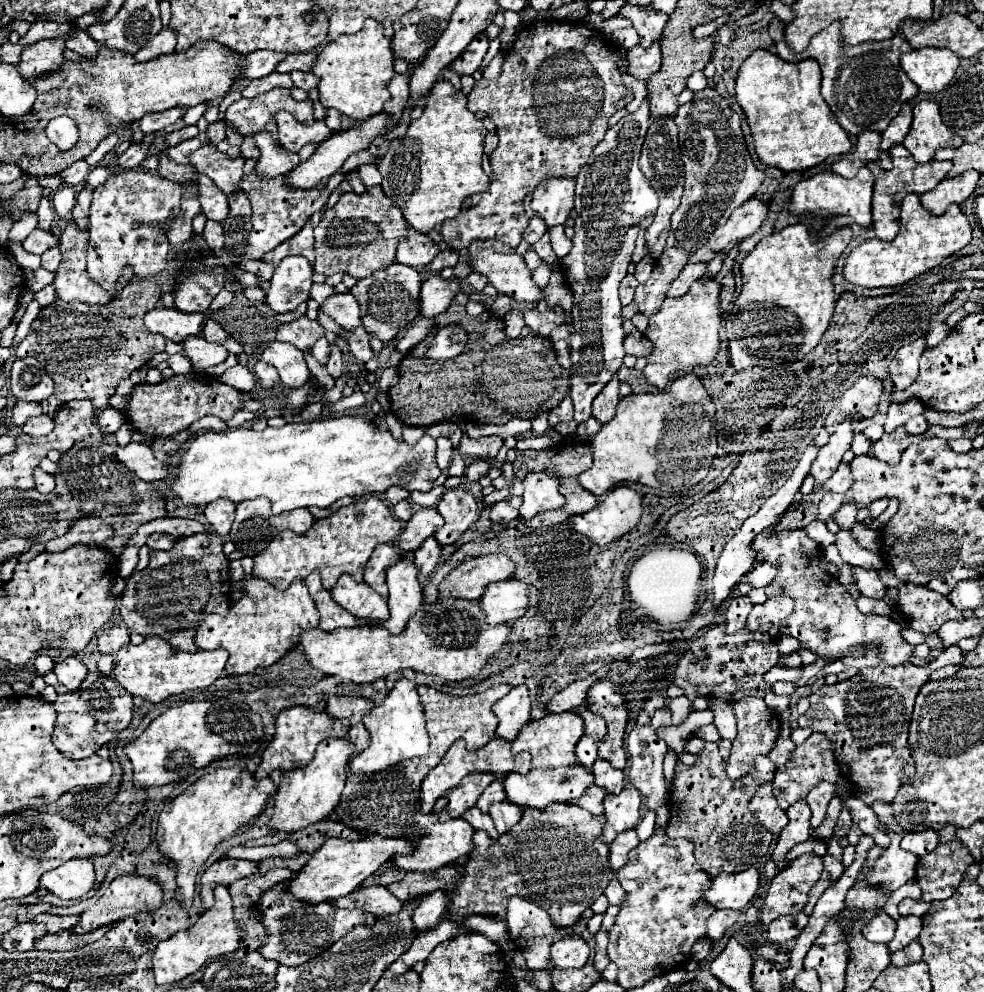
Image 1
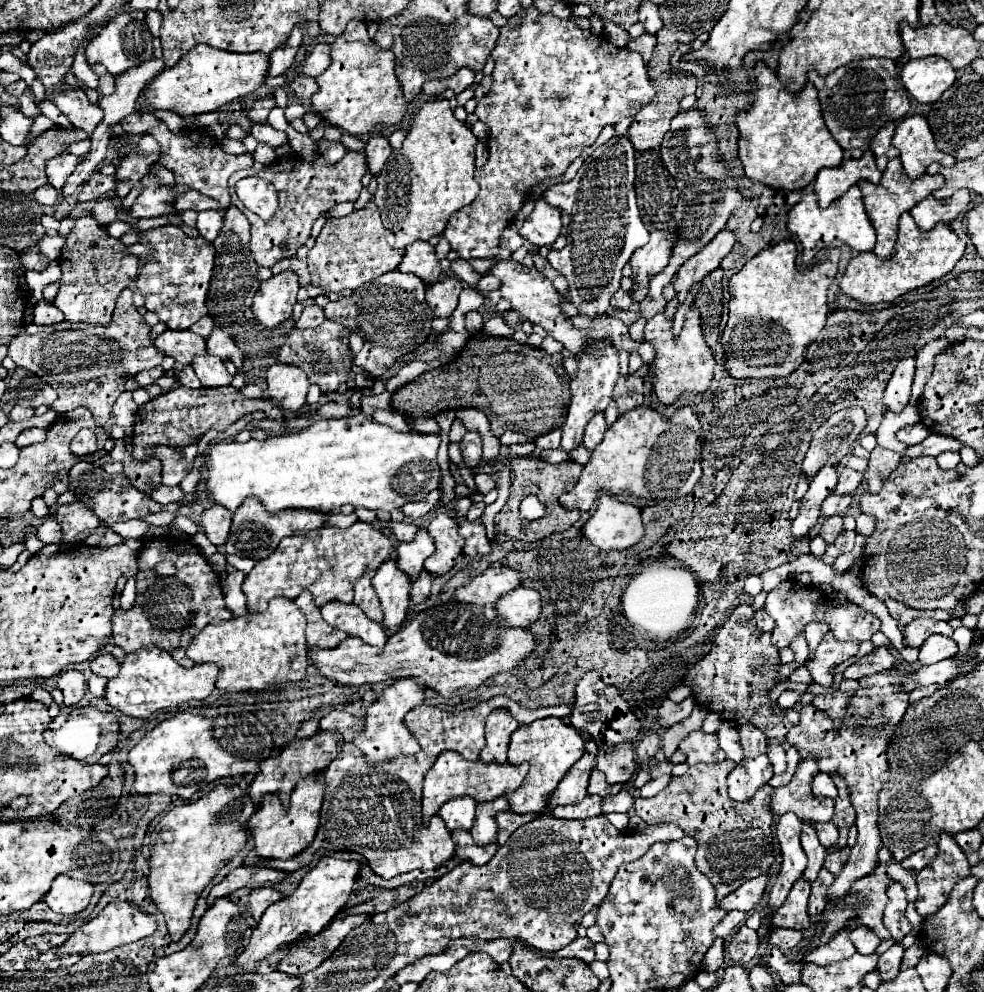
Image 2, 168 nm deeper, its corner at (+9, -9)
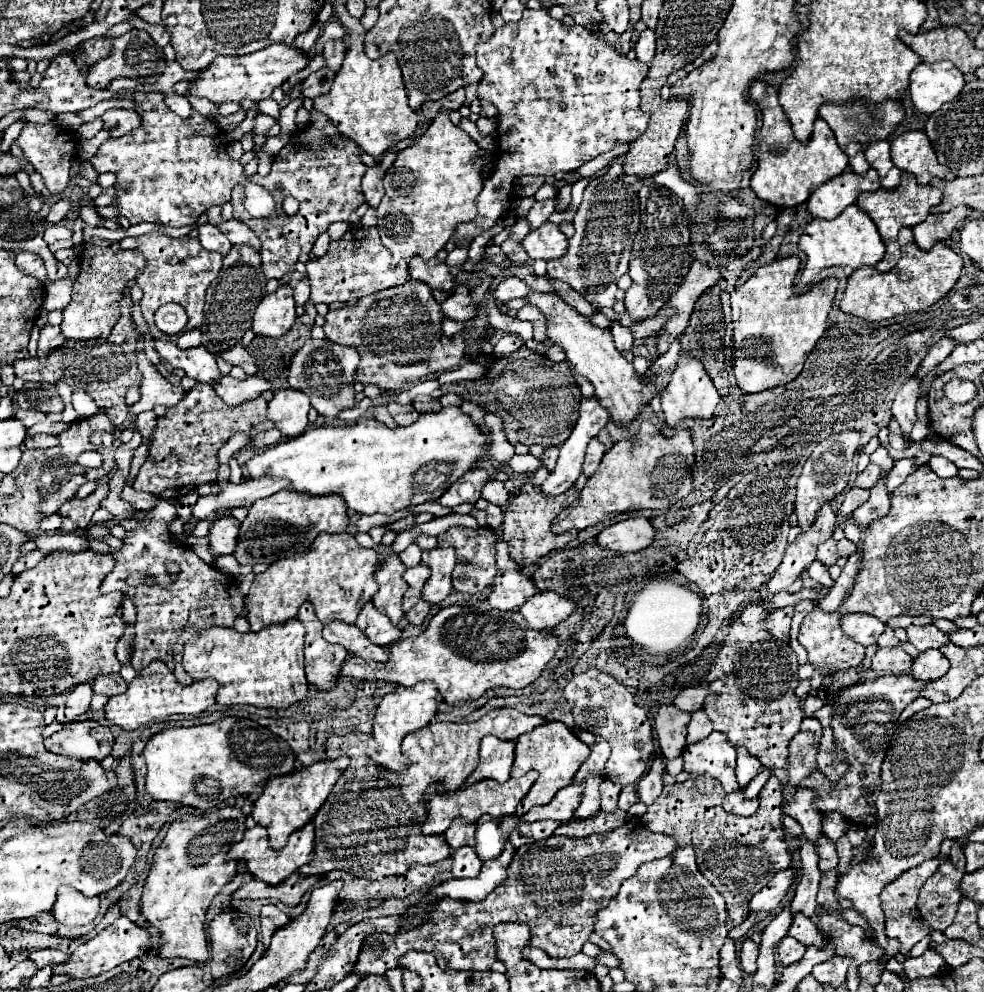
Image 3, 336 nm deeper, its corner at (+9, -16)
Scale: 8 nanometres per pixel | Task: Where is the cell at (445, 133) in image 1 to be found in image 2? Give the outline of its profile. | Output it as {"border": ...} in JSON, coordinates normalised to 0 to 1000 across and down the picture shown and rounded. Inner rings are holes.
{"border":[[[439,100],[427,108],[409,150],[400,150],[384,174],[384,191],[380,197],[388,225],[402,239],[402,251],[425,241],[435,243],[437,239],[447,237],[453,231],[457,217],[484,201],[488,191],[482,182],[484,144],[484,136],[474,124],[461,118],[453,100]]]}

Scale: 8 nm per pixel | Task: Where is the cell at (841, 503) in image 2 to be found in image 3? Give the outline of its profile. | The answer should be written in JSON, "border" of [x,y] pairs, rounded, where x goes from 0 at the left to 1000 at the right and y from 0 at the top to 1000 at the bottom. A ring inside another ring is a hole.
{"border":[[[864,492],[860,496],[860,502],[858,502],[852,518],[854,520],[864,520],[872,510],[876,510],[882,504],[882,500],[884,500],[884,496],[878,494],[878,492]]]}

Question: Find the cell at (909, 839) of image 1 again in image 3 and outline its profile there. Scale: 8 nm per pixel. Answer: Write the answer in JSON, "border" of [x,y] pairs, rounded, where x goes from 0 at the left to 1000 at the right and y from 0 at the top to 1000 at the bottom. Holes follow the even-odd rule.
{"border":[[[953,865],[941,867],[921,879],[917,879],[917,883],[913,883],[909,889],[904,889],[894,901],[894,909],[896,909],[896,917],[898,917],[898,925],[900,925],[900,944],[915,948],[915,962],[919,962],[919,964],[927,958],[927,954],[931,950],[935,950],[939,944],[943,944],[947,940],[947,935],[937,927],[937,923],[929,923],[927,919],[933,915],[931,911],[933,911],[935,895],[953,877],[953,873],[955,873]]]}

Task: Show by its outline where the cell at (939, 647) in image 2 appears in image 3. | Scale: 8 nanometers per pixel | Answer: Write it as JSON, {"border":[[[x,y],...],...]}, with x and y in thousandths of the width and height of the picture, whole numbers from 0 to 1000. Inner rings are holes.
{"border":[[[939,655],[929,663],[927,683],[947,688],[957,683],[963,673],[965,673],[965,667],[955,659],[955,655]]]}

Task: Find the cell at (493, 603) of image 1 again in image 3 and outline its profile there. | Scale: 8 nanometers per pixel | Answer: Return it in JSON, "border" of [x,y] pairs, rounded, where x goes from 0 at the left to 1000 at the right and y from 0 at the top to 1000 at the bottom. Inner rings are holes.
{"border":[[[547,597],[535,609],[530,609],[530,615],[526,615],[539,633],[553,635],[563,633],[571,625],[575,625],[585,615],[585,607],[577,601],[571,601],[567,597]]]}

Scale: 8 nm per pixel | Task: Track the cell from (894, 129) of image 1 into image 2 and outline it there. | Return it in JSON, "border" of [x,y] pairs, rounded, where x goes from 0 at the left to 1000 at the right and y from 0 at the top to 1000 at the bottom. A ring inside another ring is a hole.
{"border":[[[902,122],[902,124],[892,132],[892,136],[888,138],[888,142],[886,142],[886,146],[884,146],[886,154],[890,156],[890,164],[892,164],[892,170],[894,170],[894,172],[900,170],[900,160],[913,158],[913,150],[907,148],[909,130],[911,130],[911,124],[909,124],[909,122]]]}

